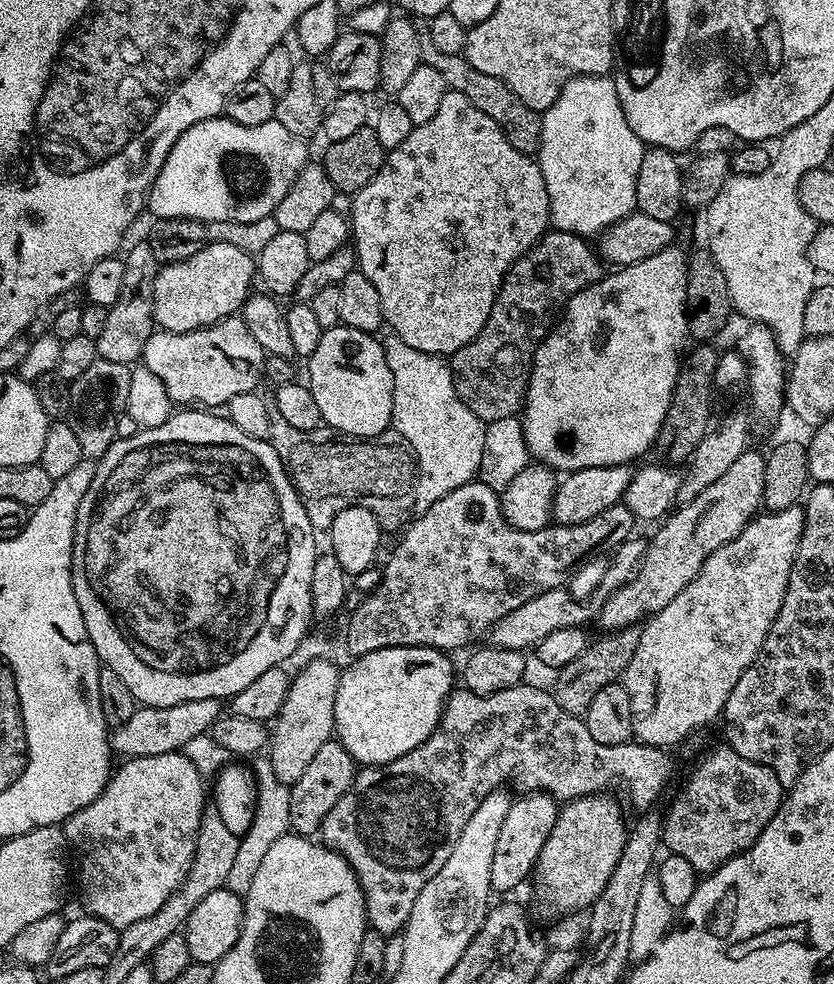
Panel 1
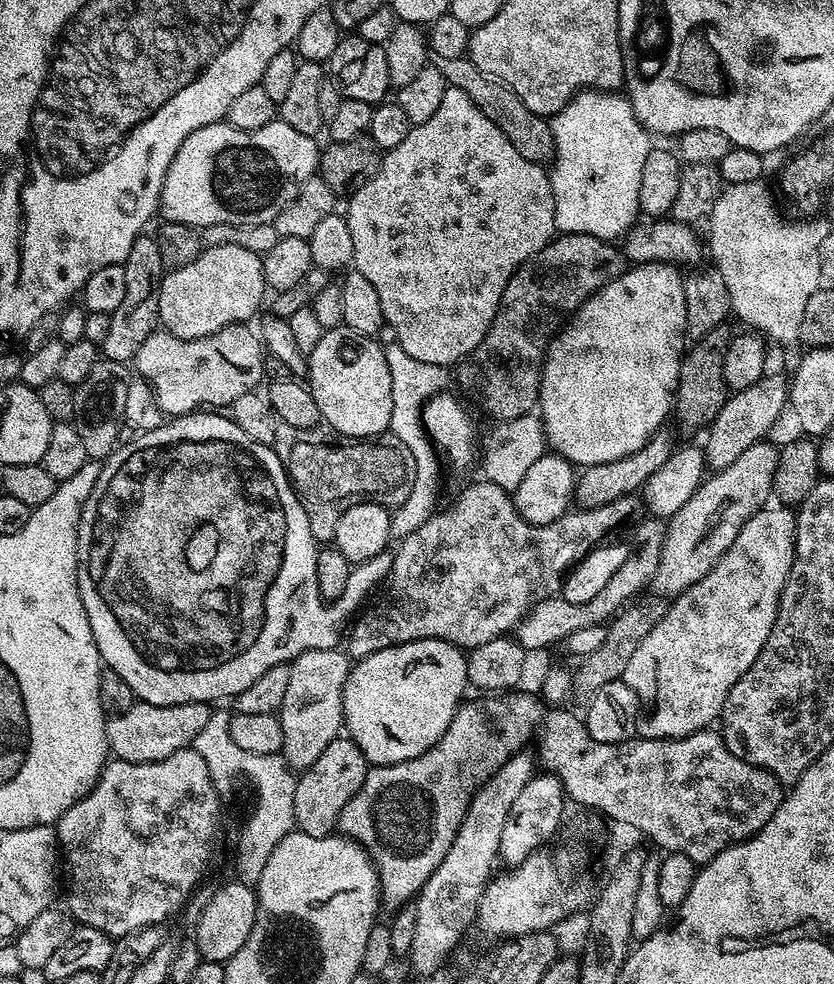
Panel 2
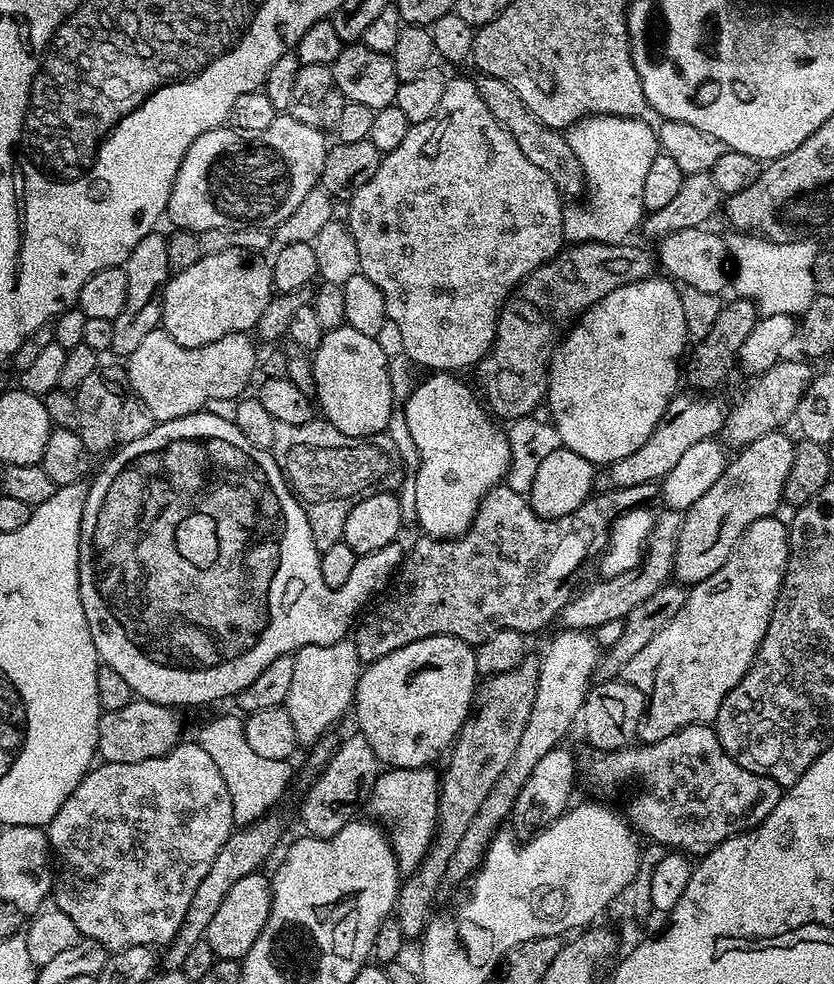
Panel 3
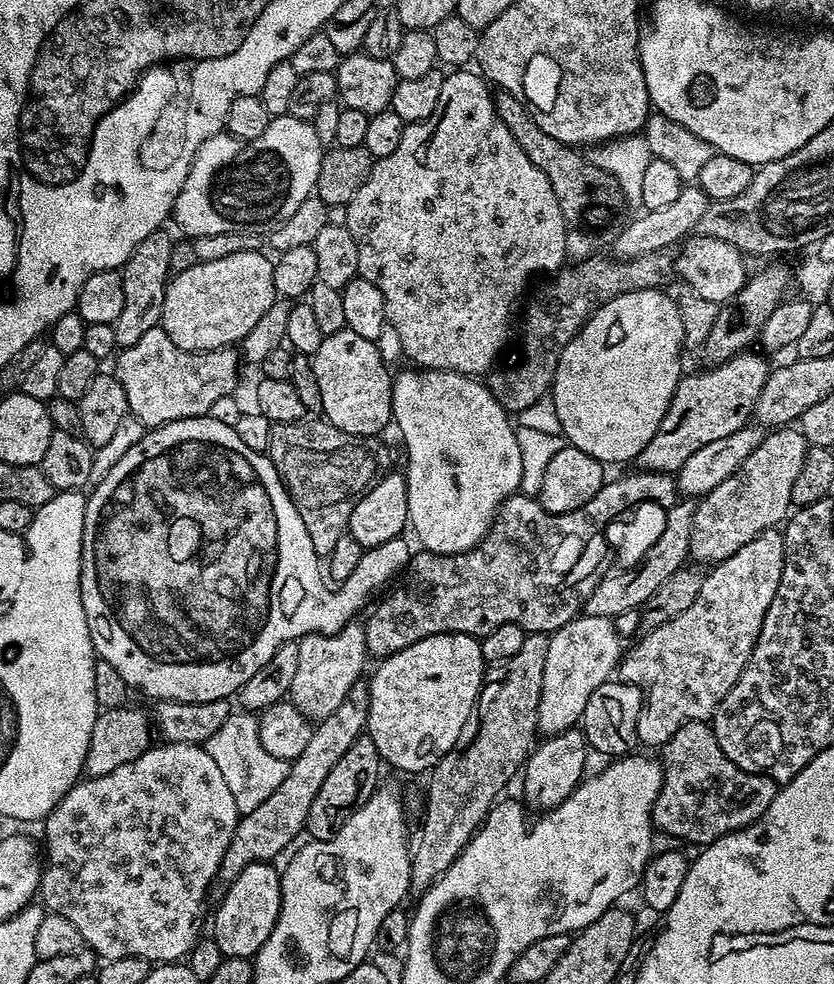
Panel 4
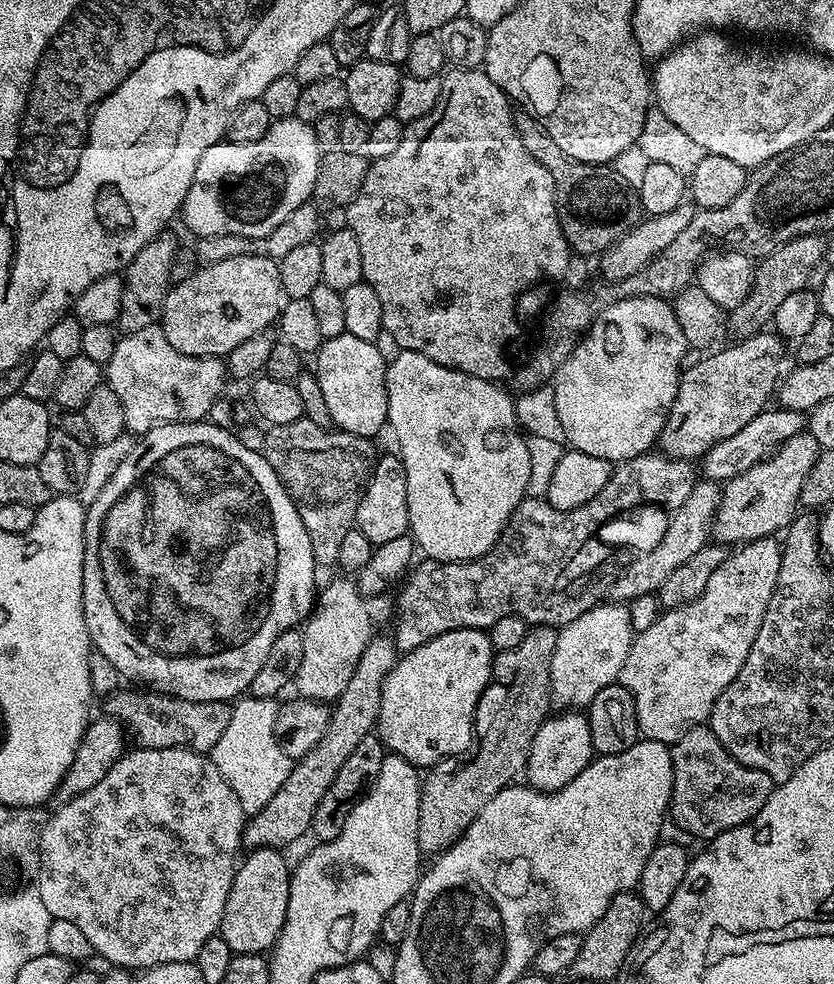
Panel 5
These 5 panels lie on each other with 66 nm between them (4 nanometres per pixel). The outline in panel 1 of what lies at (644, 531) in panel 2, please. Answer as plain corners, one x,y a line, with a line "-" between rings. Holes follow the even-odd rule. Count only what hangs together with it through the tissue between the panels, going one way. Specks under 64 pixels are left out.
629,538
619,548
615,549
613,556
616,557
611,557
607,561
608,572
602,578
601,584
594,590
592,596
584,601
576,600
564,586
554,590
546,590
546,594
538,594
538,598
530,598
530,602
518,606
518,610
506,614
506,618
499,620
492,627
491,643
497,648
509,648
510,650
524,652
525,650
535,649
536,645
542,642
542,638
546,638
546,634
554,634
554,630
579,628
587,625
587,620
595,621
599,617
602,606
610,598
610,594
617,592
622,586
626,586
626,582
630,582
630,578
636,575
636,569
639,568
641,560
644,559
646,549
645,541
636,539

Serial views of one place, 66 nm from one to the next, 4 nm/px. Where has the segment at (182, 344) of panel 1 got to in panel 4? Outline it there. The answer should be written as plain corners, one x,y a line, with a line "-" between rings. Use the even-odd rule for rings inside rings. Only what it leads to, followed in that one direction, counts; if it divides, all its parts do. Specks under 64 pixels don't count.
160,326
146,330
146,334
142,334
142,338
134,342
134,346
123,349
115,360
114,375
122,382
122,390
126,390
129,413
137,416
148,430
175,420
211,413
212,407
223,396
228,396
235,390
236,379
240,376
240,364
242,365
241,353
235,347
215,348
209,352
187,352
174,346
174,342
170,342
170,338

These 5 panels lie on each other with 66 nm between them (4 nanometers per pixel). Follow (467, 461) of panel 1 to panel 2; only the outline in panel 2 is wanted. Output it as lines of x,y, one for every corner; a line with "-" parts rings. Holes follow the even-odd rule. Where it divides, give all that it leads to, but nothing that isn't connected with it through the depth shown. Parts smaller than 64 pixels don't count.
395,342
389,344
390,346
387,345
384,348
384,353
392,379
392,413
390,414
392,427
390,432
391,435
398,438
398,442
406,445
406,450
410,450
416,467
416,481
414,486
410,486
410,494
406,497
406,502
402,502
399,508
392,512
390,534
393,541
399,542
405,540
410,534
414,534
414,530
418,530
418,526
422,526
422,522
426,522
432,517
432,513
437,507
436,487
440,484
441,457
424,430
422,413
425,402
431,396
443,393
447,389
444,387
450,384
450,372
445,365
420,362
418,358
412,358
410,354
406,354
406,350
402,350
400,344

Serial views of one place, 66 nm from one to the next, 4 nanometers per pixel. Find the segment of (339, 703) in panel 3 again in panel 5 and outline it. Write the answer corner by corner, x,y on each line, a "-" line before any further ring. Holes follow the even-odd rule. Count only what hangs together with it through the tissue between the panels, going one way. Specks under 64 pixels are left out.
340,578
328,589
321,591
318,596
318,603
310,619
303,625
302,631
302,666
298,666
298,674
294,681
294,688
297,688
299,695
306,700
318,700
321,702
334,702
346,690
350,683
350,677
354,674
354,666
358,666
358,658
362,658
362,650
371,642
374,629
372,629
372,616
368,613
369,601
362,595
357,581
352,578

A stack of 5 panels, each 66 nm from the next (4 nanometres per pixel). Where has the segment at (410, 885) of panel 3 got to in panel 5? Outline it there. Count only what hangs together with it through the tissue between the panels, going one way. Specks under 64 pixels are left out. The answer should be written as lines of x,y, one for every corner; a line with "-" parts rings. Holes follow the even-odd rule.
538,624
529,627
526,638
522,638
522,643
514,646
514,650
495,653
492,679
496,682
488,685
476,707
476,745
467,757
469,760
456,764
460,763
457,757
447,756
427,769
423,777
418,802
421,853
446,851
468,829
470,822
478,818
482,806
486,806
494,794
509,787
519,777
516,776
519,772
521,775
527,769
534,734
538,734
538,726
550,715
550,658
554,658
556,634
557,629

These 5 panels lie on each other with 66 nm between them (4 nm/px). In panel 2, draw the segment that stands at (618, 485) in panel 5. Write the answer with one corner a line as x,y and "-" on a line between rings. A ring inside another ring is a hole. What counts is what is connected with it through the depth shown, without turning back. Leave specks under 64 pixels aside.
485,478
478,480
477,484
470,485
457,498
456,505
453,508
448,508
445,512
440,512
441,510
433,511
432,517
426,522
422,522
422,526
418,526
418,530
414,530
414,534
410,534
405,540
401,540
395,545
396,548
392,552
392,572
388,575
386,587
383,589
383,592
385,591
384,597
373,608
366,609
367,607
365,607
351,621
350,627
347,629
346,644
348,640
348,648
346,647
346,652
353,661
366,658
370,654
378,654
378,650
386,650
415,640
445,640
458,645
459,648
471,650
482,646
482,642
490,642
494,638
511,633
531,609
542,603
543,600
555,597
561,591
564,582
558,582
558,578
565,578
584,556
590,554
593,548
601,542
607,541
609,539
609,537
607,538
608,532
614,531
619,524
626,523
631,516
637,515
636,517
639,517
641,515
639,512
642,512
642,500
639,495
623,496
622,498
614,498
614,502
606,502
604,506
570,510
562,518
558,518
549,524
531,524
522,518
522,514
518,514
511,495
504,492
501,486
496,486
494,482

